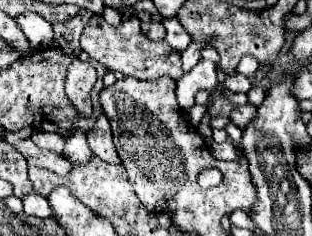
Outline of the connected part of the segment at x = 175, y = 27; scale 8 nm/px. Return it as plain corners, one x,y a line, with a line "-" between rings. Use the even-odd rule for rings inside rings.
176,17
164,19
162,25
166,27
166,37
164,37
164,41
166,41
172,49
176,49
176,51
184,51
184,49
190,45
192,39
188,37
186,29
180,25
180,21
178,21

